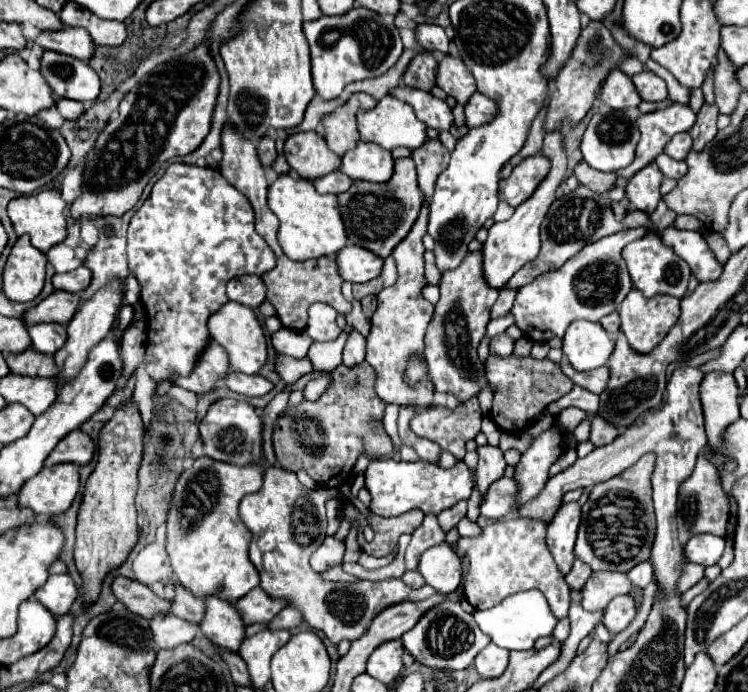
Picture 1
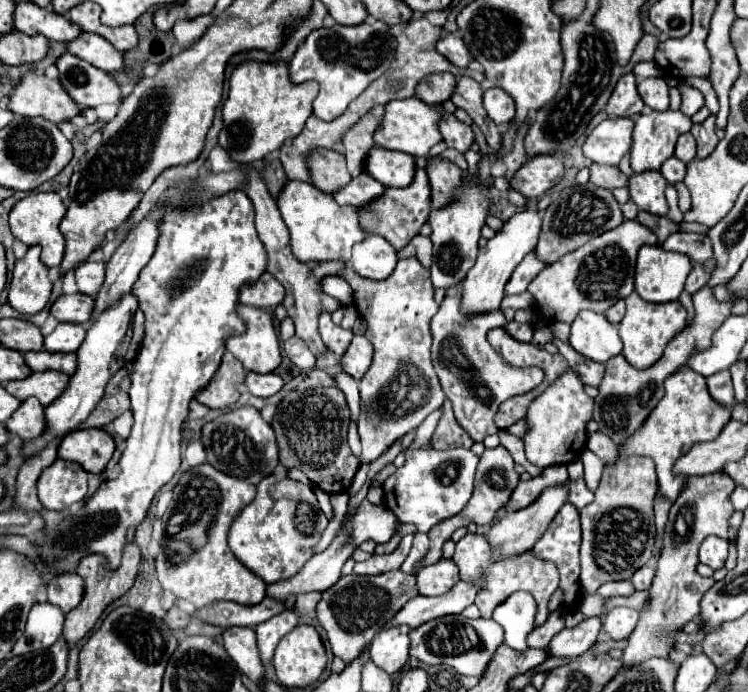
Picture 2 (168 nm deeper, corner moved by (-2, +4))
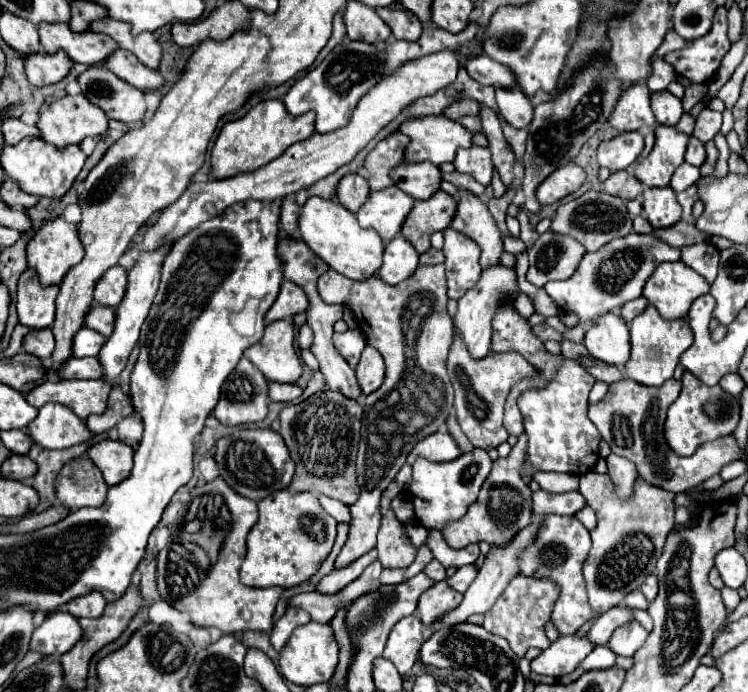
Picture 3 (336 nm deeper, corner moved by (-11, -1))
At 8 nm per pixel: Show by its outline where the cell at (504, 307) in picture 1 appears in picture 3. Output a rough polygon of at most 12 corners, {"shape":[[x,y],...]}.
{"shape":[[548,230],[528,250],[526,278],[568,280],[586,248]]}

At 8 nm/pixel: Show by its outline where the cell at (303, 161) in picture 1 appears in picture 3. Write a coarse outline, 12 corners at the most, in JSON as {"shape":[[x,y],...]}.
{"shape":[[360,174],[340,180],[338,202],[358,212],[370,186]]}

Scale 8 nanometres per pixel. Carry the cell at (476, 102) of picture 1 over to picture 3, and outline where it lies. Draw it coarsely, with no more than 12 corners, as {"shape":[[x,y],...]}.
{"shape":[[496,88],[498,110],[514,128],[532,122],[520,88]]}

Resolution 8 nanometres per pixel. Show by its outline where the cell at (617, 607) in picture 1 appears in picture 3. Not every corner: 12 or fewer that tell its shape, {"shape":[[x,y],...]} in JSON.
{"shape":[[630,622],[612,634],[608,648],[618,656],[634,656],[648,632]]}

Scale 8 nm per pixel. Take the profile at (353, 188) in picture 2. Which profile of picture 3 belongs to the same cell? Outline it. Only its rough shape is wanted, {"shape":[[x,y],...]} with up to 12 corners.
{"shape":[[398,186],[372,192],[356,218],[384,242],[400,234],[414,198]]}

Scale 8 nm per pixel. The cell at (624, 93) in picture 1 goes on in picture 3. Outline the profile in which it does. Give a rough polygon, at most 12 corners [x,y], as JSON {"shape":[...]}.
{"shape":[[646,82],[620,96],[608,124],[632,132],[656,124]]}

